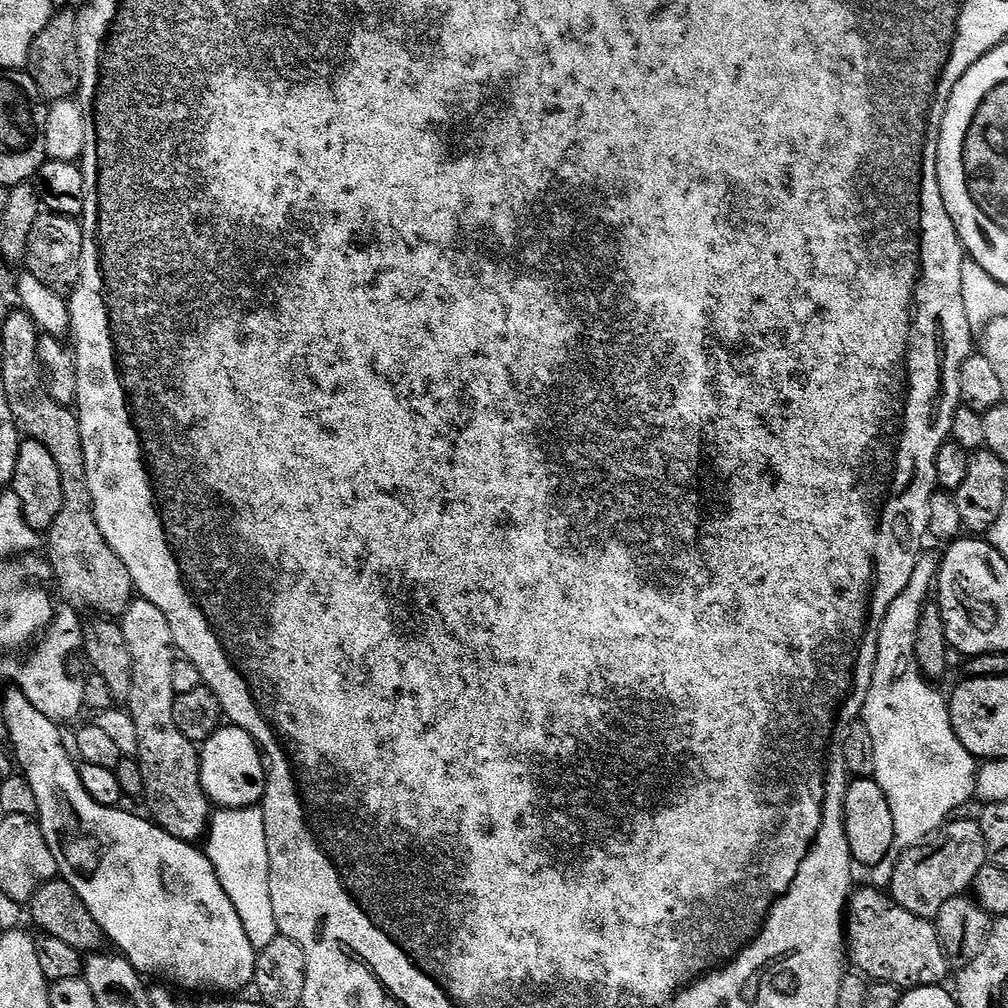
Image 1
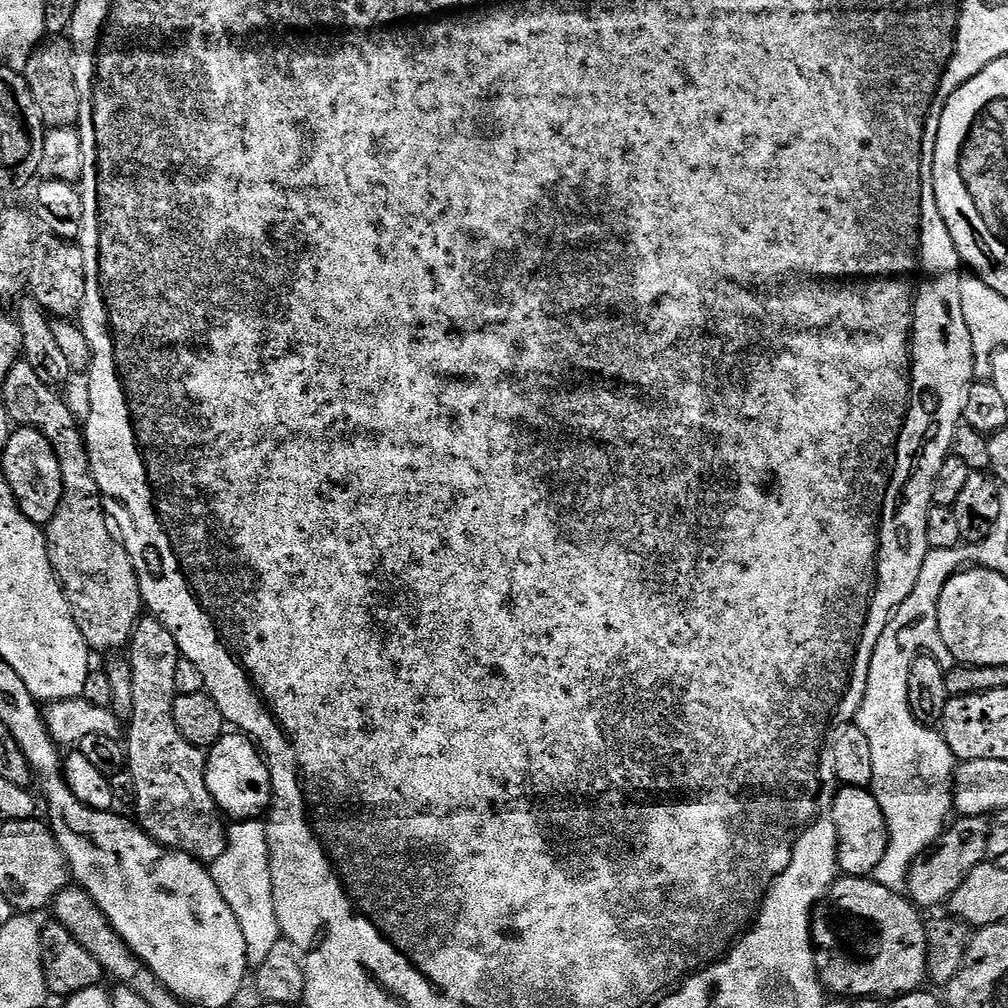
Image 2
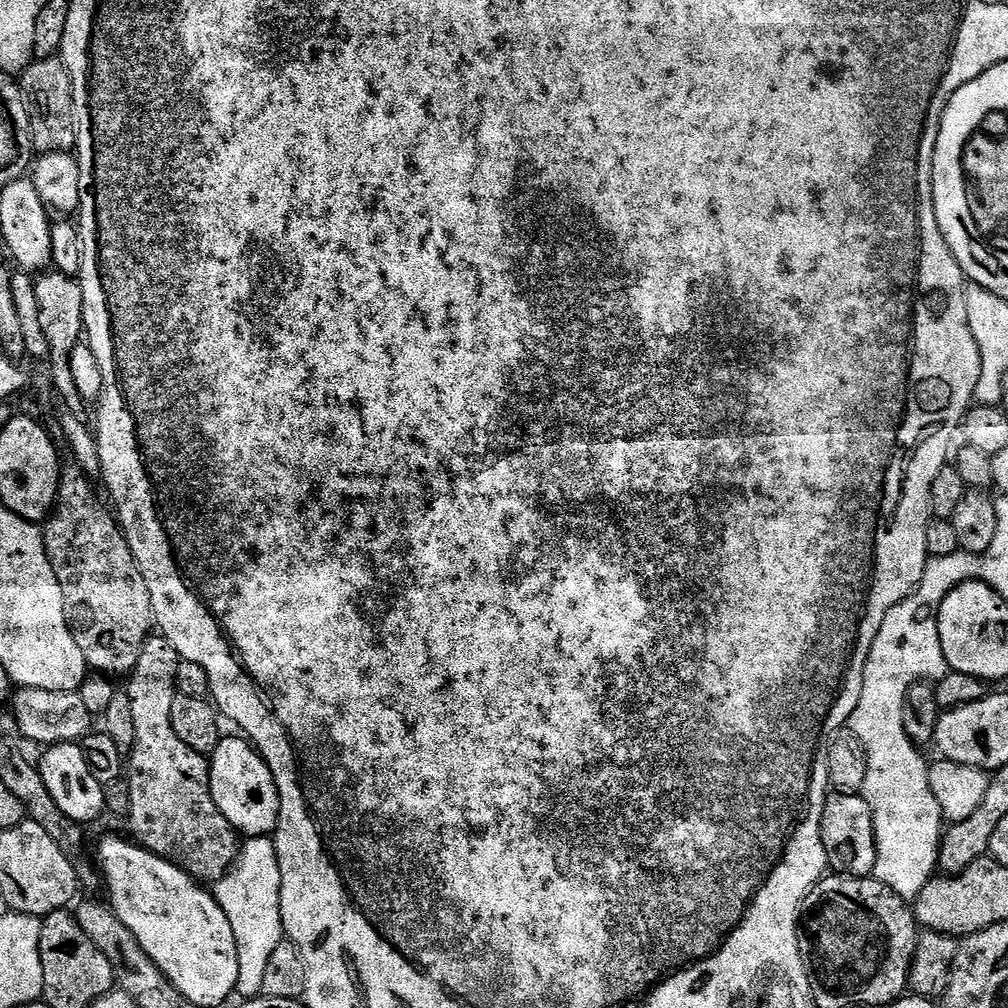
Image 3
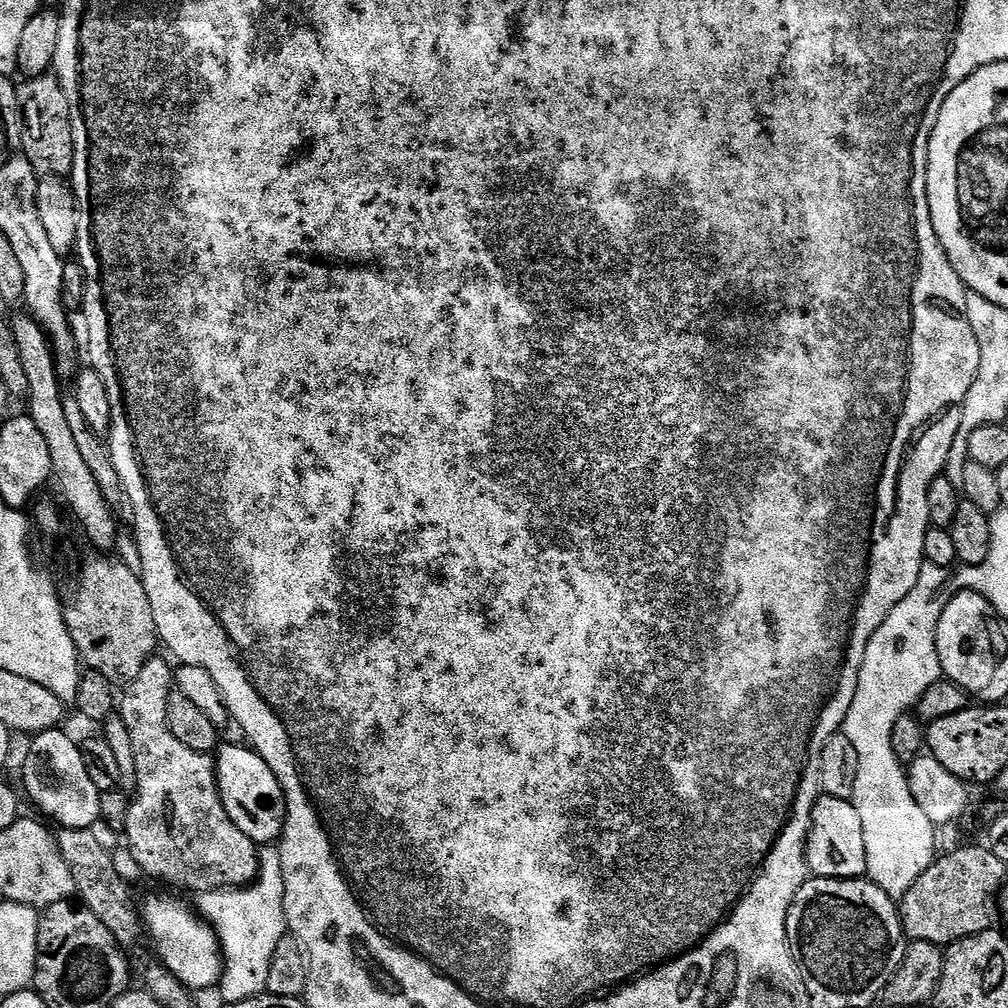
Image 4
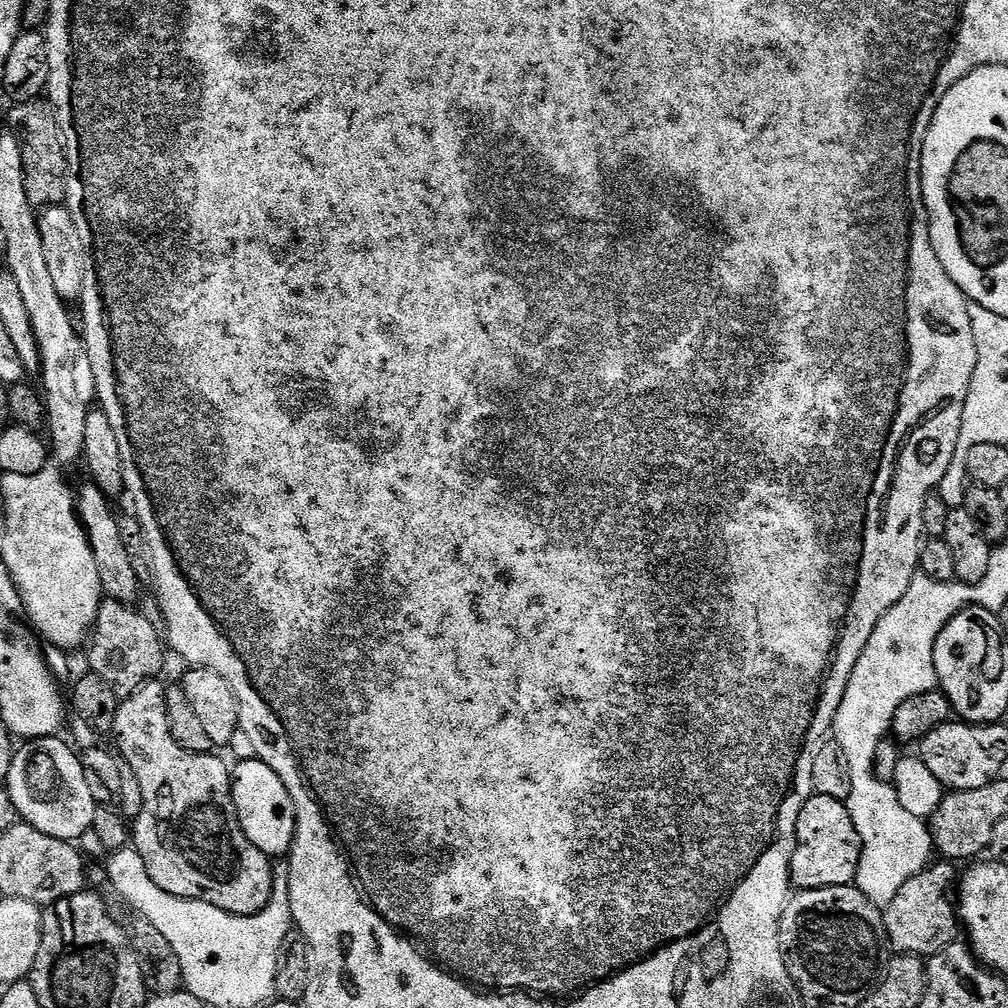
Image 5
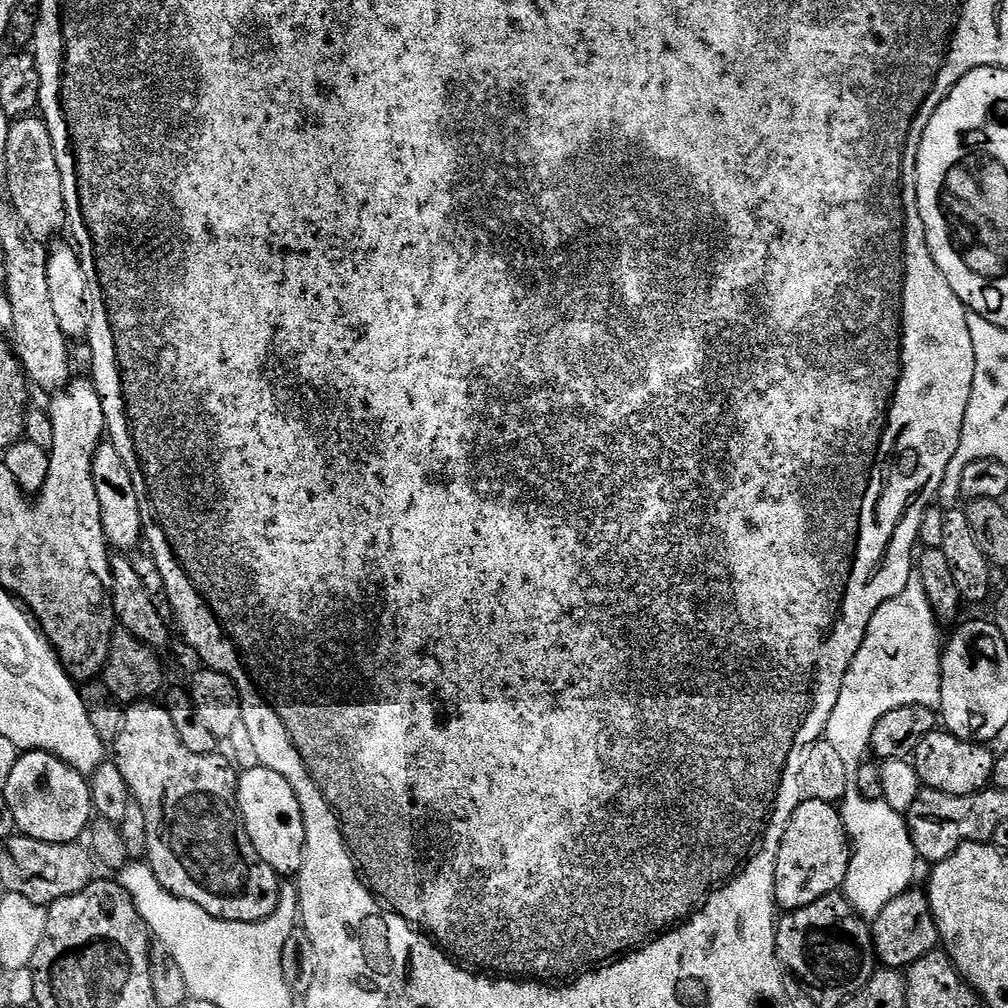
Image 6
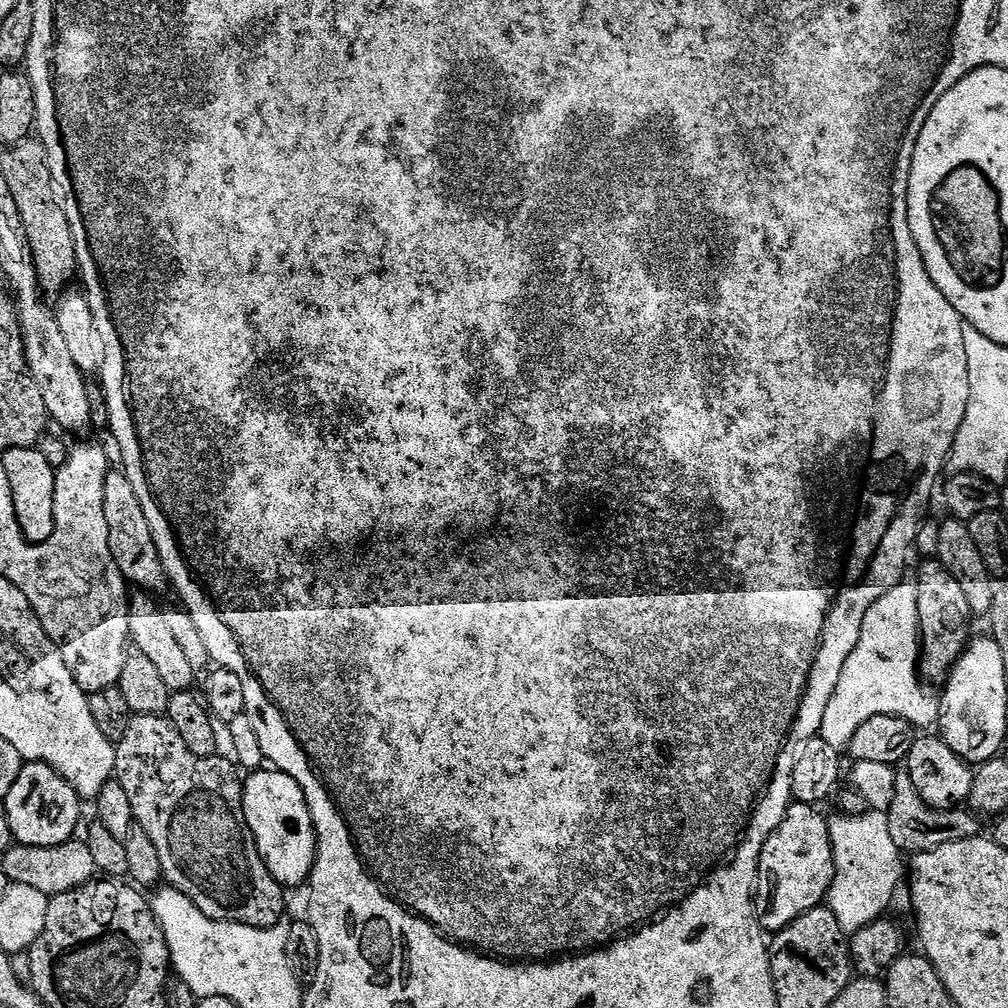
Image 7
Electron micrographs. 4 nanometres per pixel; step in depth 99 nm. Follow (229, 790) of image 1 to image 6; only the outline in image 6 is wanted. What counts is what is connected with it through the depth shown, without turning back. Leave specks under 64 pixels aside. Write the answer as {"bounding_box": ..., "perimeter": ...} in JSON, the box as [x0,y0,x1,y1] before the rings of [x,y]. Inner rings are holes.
{"bounding_box":[236,766,306,878],"perimeter":[[[263,766],[255,767],[239,773],[236,782],[236,807],[244,822],[246,834],[250,842],[254,842],[254,850],[258,850],[262,862],[273,868],[277,876],[288,878],[291,872],[292,875],[299,873],[306,842],[300,803],[290,782],[286,782],[282,774],[274,774],[274,770]]]}

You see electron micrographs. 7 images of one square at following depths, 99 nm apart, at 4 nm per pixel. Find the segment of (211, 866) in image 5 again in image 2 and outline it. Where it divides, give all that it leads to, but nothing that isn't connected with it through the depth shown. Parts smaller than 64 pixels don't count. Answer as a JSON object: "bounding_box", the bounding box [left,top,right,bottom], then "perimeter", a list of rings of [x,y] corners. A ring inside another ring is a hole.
{"bounding_box":[126,614,228,862],"perimeter":[[[148,614],[138,621],[130,641],[134,710],[126,724],[126,768],[134,778],[134,820],[141,830],[164,848],[184,852],[201,862],[211,862],[226,850],[228,828],[206,786],[205,749],[186,742],[186,738],[178,734],[178,726],[174,726],[174,702],[178,695],[174,670],[178,670],[181,658],[174,634],[170,634],[160,620]]]}

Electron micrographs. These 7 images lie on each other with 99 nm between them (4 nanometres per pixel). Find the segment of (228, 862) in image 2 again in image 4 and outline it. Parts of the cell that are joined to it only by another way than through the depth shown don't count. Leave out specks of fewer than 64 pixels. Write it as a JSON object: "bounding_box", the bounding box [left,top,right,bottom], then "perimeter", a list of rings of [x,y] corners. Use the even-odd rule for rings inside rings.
{"bounding_box":[198,847,288,1005],"perimeter":[[[279,847],[260,848],[260,875],[253,883],[242,888],[226,888],[223,892],[201,892],[198,900],[199,915],[215,929],[224,954],[224,973],[220,975],[218,993],[225,1005],[261,995],[268,987],[274,950],[288,932]]]}

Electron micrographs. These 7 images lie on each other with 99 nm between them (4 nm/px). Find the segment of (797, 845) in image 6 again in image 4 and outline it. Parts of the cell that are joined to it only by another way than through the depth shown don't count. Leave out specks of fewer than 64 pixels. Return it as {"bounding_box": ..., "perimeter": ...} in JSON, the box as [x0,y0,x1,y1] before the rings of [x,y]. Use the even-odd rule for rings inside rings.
{"bounding_box":[808,795,867,880],"perimeter":[[[820,795],[812,811],[812,825],[808,831],[808,871],[813,877],[835,880],[859,880],[867,873],[866,834],[862,834],[862,817],[854,810],[851,800]]]}

